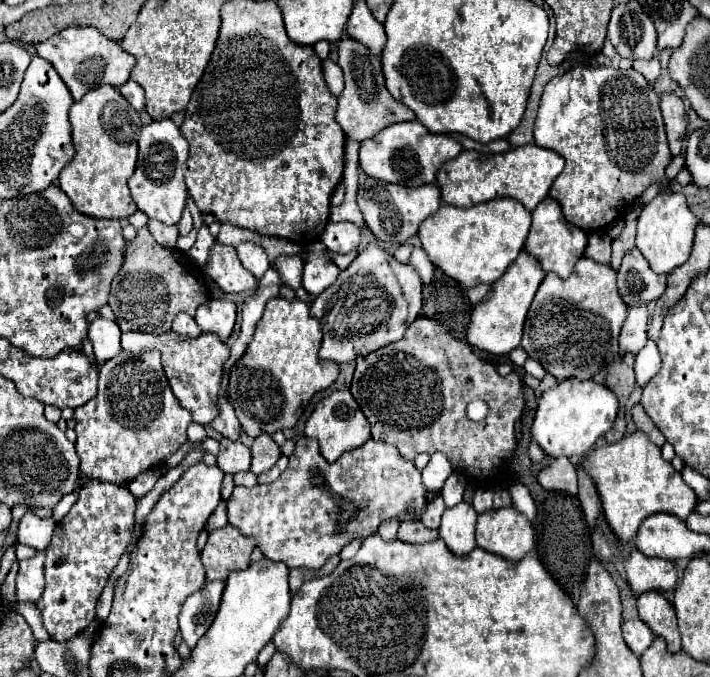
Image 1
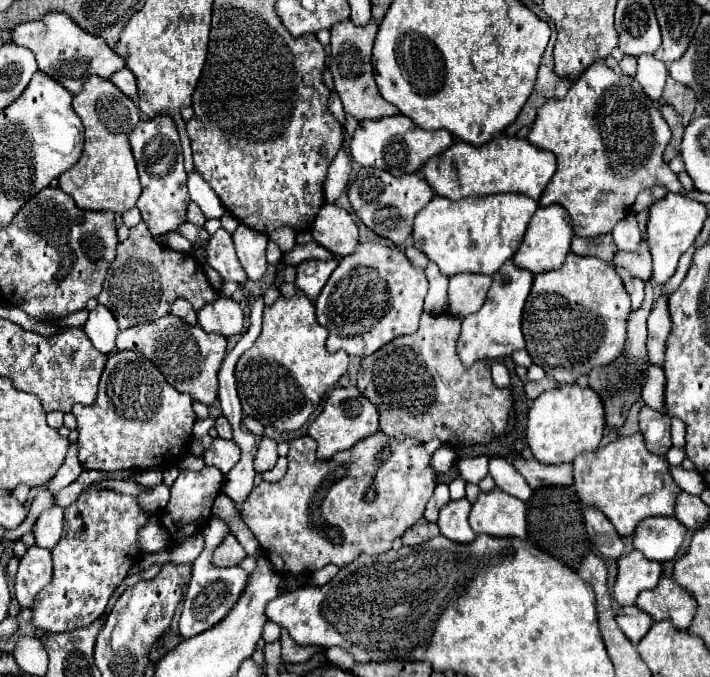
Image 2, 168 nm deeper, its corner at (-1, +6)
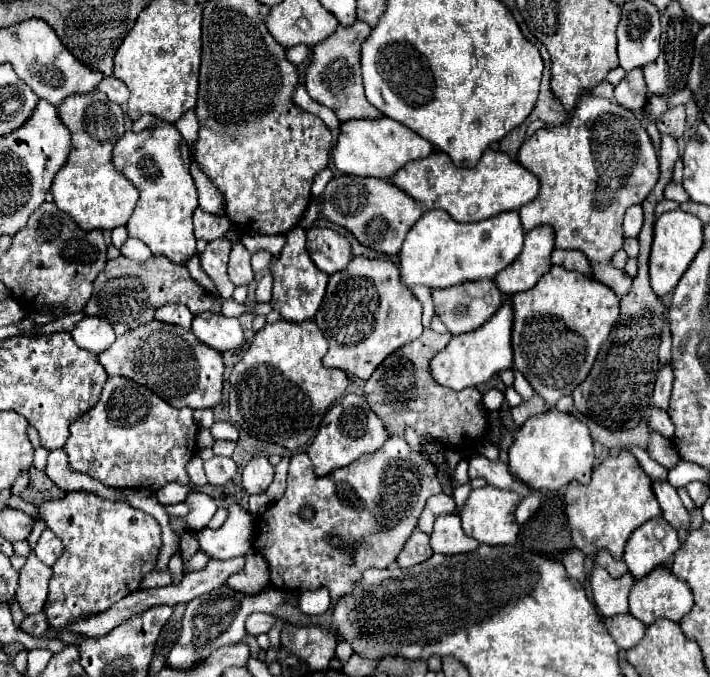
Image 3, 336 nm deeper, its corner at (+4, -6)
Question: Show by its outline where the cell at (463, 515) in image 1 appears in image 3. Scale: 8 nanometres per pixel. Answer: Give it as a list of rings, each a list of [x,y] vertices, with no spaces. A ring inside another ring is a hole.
[[[443,514],[437,516],[435,528],[431,534],[431,548],[437,554],[465,554],[473,552],[479,546],[479,542],[471,536],[465,536],[461,528],[461,520],[457,514]]]

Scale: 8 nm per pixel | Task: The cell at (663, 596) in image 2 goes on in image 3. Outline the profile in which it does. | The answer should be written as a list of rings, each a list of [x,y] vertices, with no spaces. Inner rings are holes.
[[[659,566],[653,572],[649,572],[645,578],[635,582],[635,588],[631,588],[629,596],[629,612],[639,618],[645,626],[653,624],[657,618],[669,618],[673,622],[679,622],[689,610],[693,608],[693,594],[687,588],[685,580],[679,580],[671,570]]]

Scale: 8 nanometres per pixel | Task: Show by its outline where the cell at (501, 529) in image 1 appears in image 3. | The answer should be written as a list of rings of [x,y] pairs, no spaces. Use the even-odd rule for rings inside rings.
[[[483,486],[471,490],[467,502],[459,508],[459,518],[463,524],[463,530],[467,536],[479,540],[481,544],[489,546],[501,546],[501,544],[513,544],[519,534],[519,524],[515,520],[515,510],[521,502],[521,496],[511,490],[501,490],[495,486]]]

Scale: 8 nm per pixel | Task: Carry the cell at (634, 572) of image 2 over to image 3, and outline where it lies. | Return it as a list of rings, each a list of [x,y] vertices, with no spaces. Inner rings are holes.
[[[597,564],[593,566],[593,572],[589,576],[591,590],[593,590],[593,600],[601,612],[601,616],[615,616],[615,614],[625,614],[629,610],[627,596],[633,586],[631,574],[625,574],[619,580],[613,580],[607,570],[599,568]]]

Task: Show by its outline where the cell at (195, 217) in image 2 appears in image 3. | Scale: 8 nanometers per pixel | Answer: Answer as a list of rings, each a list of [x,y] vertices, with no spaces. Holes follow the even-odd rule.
[[[201,208],[195,210],[193,214],[193,224],[195,224],[195,236],[203,238],[207,242],[215,240],[215,238],[223,238],[227,234],[227,230],[231,228],[231,220],[227,220],[227,214],[209,214]]]

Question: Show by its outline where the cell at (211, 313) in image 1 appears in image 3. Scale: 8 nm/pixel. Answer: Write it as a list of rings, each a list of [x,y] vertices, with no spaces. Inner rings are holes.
[[[201,312],[193,318],[191,326],[193,334],[209,344],[211,348],[225,352],[225,350],[235,350],[243,344],[243,328],[237,318],[227,318],[223,314],[211,314],[211,312]]]

